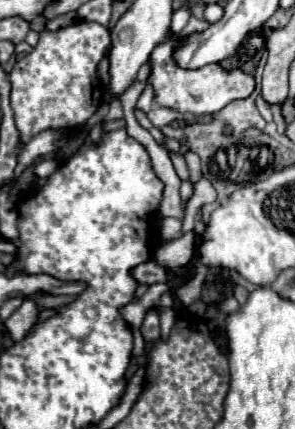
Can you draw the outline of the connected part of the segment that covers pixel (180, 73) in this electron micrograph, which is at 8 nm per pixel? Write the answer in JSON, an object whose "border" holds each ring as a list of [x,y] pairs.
{"border":[[[173,34],[167,42],[159,44],[151,54],[151,76],[149,82],[155,88],[155,102],[159,106],[175,108],[179,112],[193,112],[193,114],[215,114],[221,108],[225,108],[233,100],[249,98],[255,90],[255,78],[247,76],[241,68],[225,70],[221,64],[207,64],[199,70],[183,70],[175,58],[173,52],[181,46],[181,36]]]}

